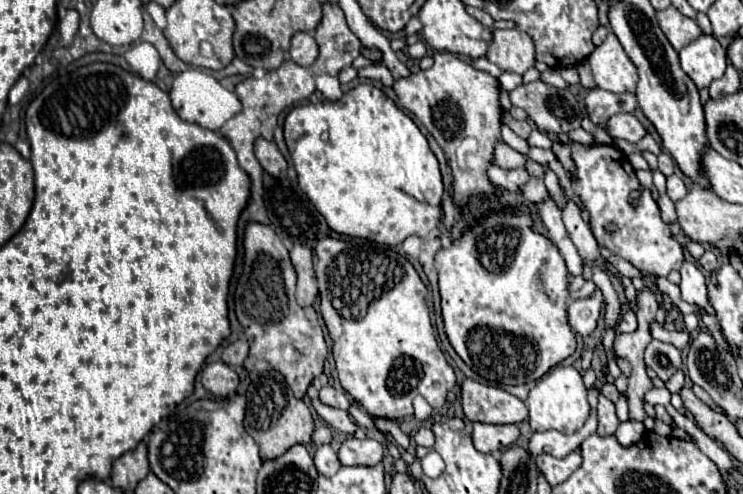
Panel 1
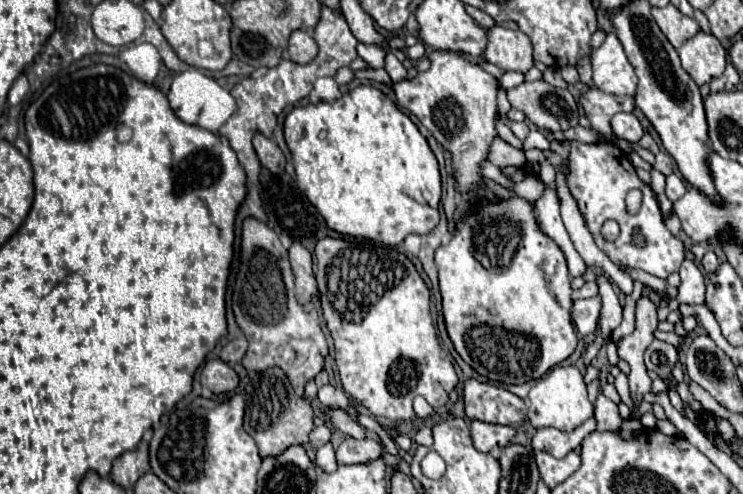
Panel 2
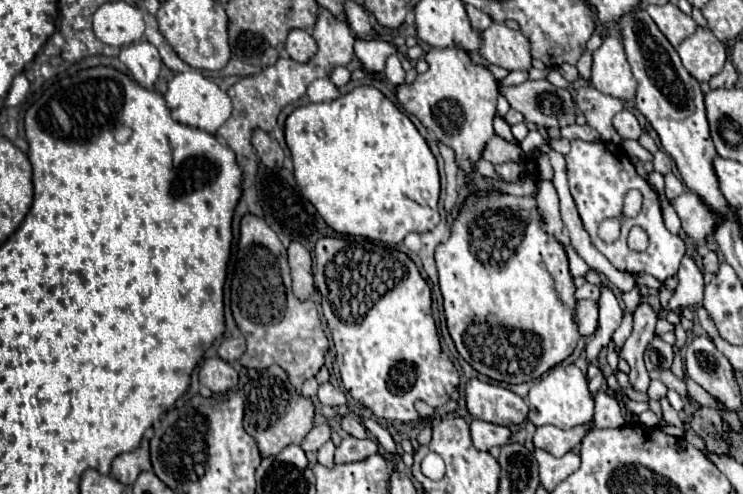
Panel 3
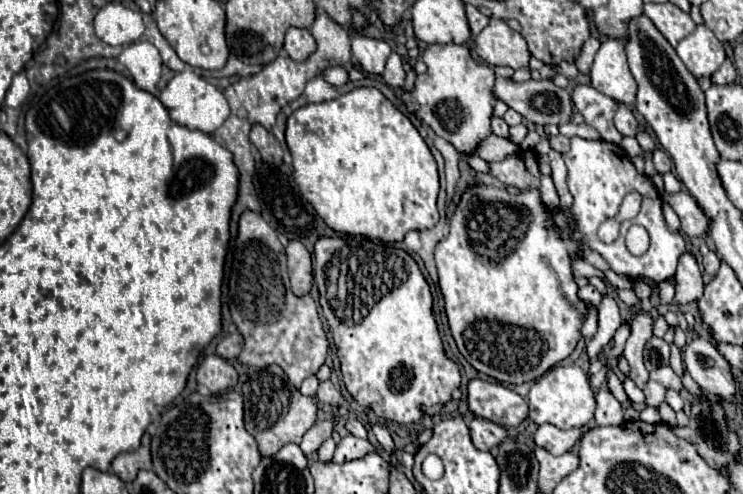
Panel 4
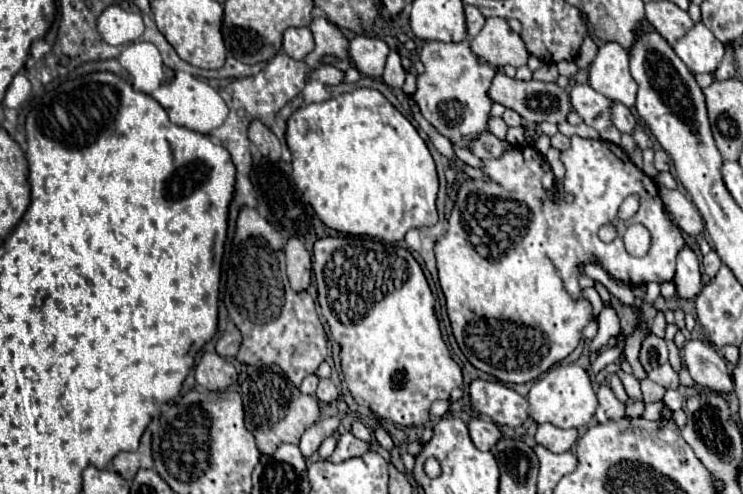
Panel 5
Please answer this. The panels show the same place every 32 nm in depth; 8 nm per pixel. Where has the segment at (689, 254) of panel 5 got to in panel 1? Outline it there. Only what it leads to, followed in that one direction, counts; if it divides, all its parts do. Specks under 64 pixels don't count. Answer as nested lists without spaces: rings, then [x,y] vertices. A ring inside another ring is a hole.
[[[686,260],[680,268],[680,276],[682,276],[682,282],[680,282],[682,300],[686,300],[688,304],[698,304],[708,312],[712,312],[710,302],[706,302],[706,278],[700,272],[700,268]]]

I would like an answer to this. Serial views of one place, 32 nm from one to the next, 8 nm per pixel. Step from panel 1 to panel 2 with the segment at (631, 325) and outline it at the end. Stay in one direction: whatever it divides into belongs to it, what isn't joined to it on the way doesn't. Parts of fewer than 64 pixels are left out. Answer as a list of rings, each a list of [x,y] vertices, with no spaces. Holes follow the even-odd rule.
[[[634,281],[632,294],[626,294],[626,304],[624,304],[624,320],[622,324],[612,332],[612,342],[620,342],[624,336],[628,336],[634,330],[634,310],[636,310],[636,302],[642,296],[642,284]]]

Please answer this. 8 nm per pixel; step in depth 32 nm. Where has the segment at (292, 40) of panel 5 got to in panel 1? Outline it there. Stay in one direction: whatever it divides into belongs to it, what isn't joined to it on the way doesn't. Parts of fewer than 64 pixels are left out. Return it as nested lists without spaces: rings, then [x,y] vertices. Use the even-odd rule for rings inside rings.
[[[296,32],[290,44],[290,58],[300,66],[310,66],[318,58],[318,44],[308,32]]]

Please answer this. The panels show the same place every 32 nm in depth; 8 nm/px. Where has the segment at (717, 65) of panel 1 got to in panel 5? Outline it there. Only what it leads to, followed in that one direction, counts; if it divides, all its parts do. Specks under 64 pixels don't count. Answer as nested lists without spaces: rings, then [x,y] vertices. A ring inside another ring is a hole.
[[[696,22],[692,30],[678,38],[674,50],[692,74],[714,72],[724,56],[724,44],[702,22]]]

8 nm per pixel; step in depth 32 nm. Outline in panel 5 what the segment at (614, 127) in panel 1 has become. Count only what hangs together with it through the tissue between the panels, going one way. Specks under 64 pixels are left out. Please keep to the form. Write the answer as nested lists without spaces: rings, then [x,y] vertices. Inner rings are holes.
[[[612,102],[610,104],[610,118],[612,118],[612,124],[620,132],[628,132],[630,134],[634,130],[634,126],[636,126],[636,120],[634,120],[632,112],[626,106],[622,106],[620,102]]]

